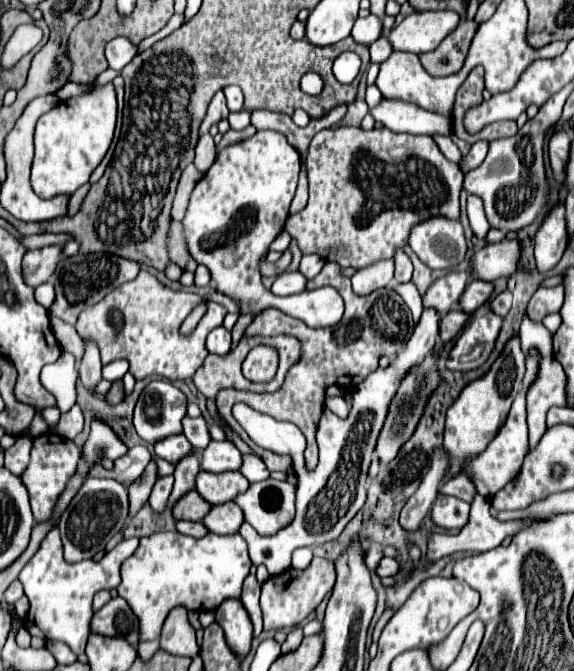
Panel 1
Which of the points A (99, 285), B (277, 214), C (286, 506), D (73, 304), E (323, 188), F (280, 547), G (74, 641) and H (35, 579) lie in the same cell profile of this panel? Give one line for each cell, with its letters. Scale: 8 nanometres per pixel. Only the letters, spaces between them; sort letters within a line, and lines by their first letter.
A D
B
C
E
F
G H

